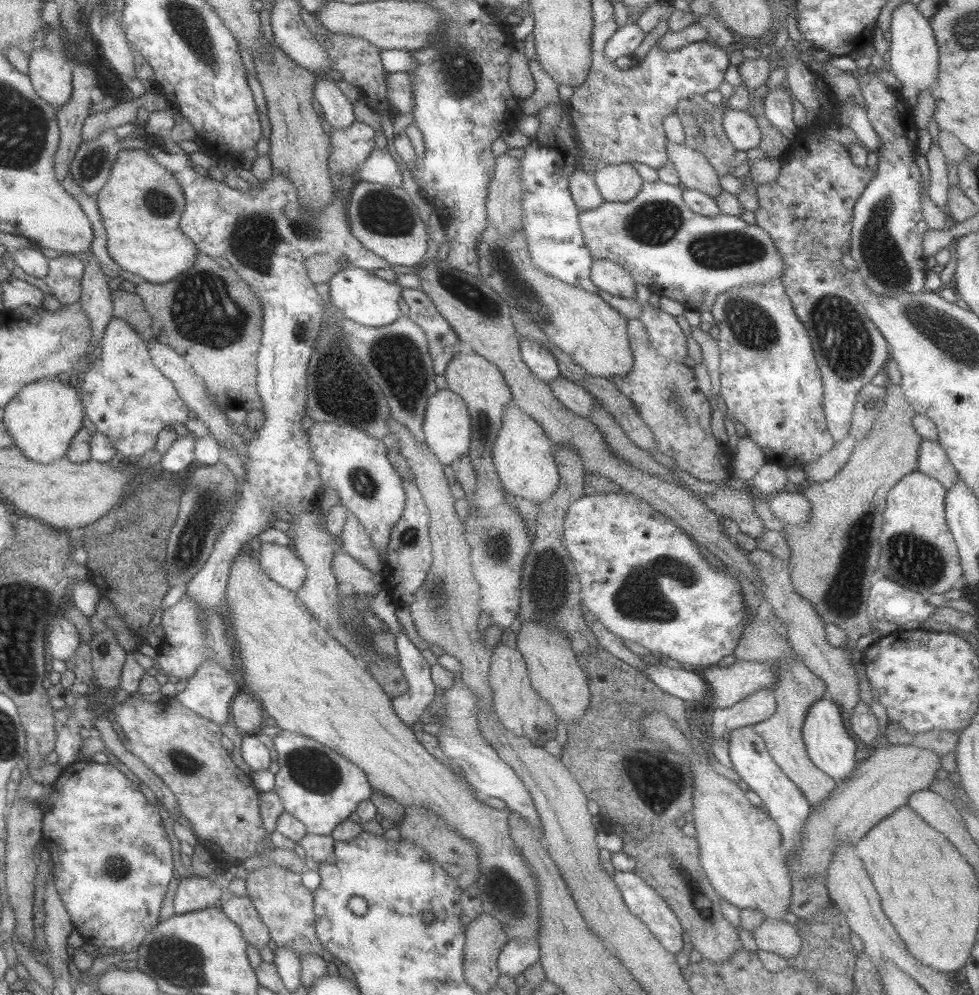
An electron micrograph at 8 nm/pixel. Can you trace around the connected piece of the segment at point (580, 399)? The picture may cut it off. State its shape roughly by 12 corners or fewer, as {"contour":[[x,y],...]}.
{"contour":[[561,374],[547,385],[574,414],[589,417],[595,399]]}

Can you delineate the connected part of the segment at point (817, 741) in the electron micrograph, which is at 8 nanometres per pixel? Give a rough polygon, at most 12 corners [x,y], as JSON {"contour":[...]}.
{"contour":[[822,696],[802,725],[810,761],[835,781],[854,768],[856,742],[838,703]]}

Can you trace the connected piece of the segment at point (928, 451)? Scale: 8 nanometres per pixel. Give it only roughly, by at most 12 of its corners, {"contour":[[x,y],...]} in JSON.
{"contour":[[922,439],[917,470],[949,489],[958,478],[945,448]]}

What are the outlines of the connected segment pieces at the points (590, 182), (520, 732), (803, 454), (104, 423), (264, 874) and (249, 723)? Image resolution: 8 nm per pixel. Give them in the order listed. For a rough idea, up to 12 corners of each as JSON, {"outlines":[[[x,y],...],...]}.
{"outlines":[[[581,167],[569,191],[579,212],[605,202],[592,174]],[[498,643],[490,688],[496,714],[544,745],[557,716],[531,686],[522,654]],[[781,280],[719,292],[721,398],[780,466],[832,450]],[[126,319],[78,386],[125,463],[193,415]],[[265,865],[245,878],[275,944],[322,956],[314,896],[300,874]],[[243,689],[231,712],[242,734],[255,734],[264,720],[256,696]]]}

